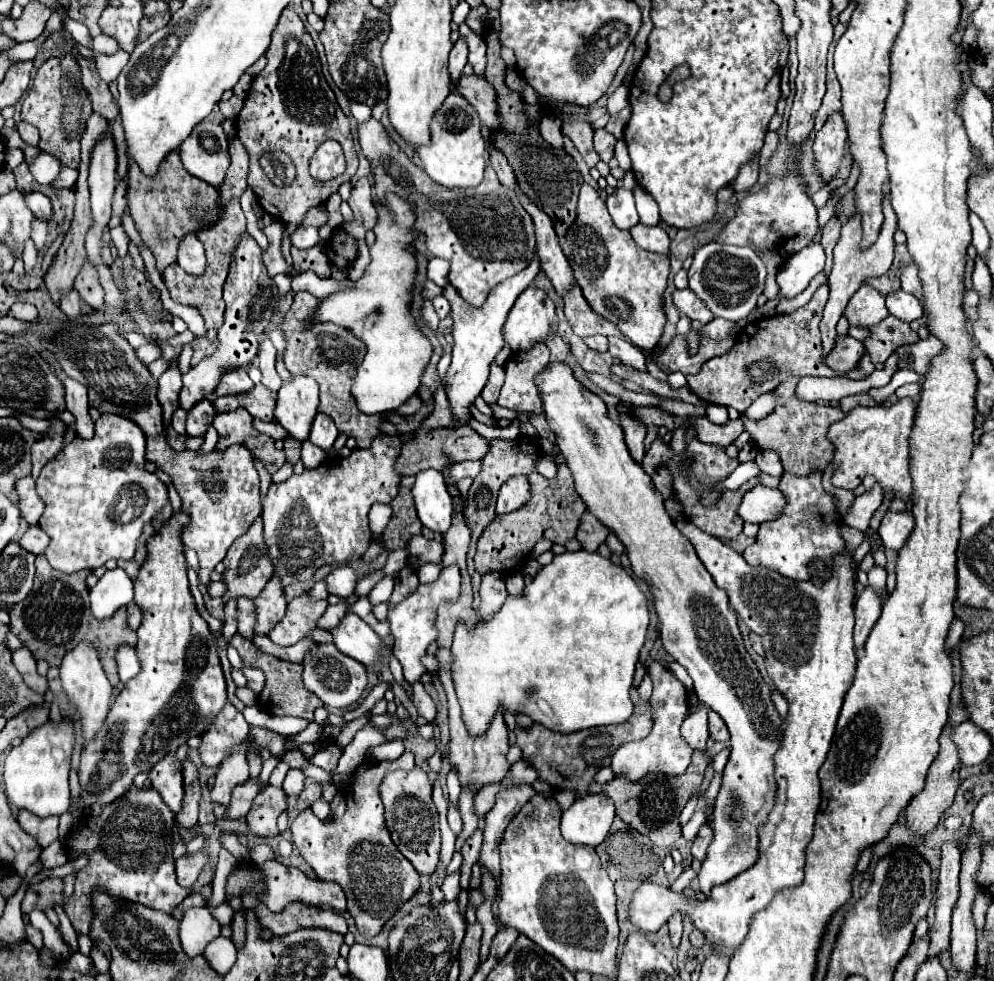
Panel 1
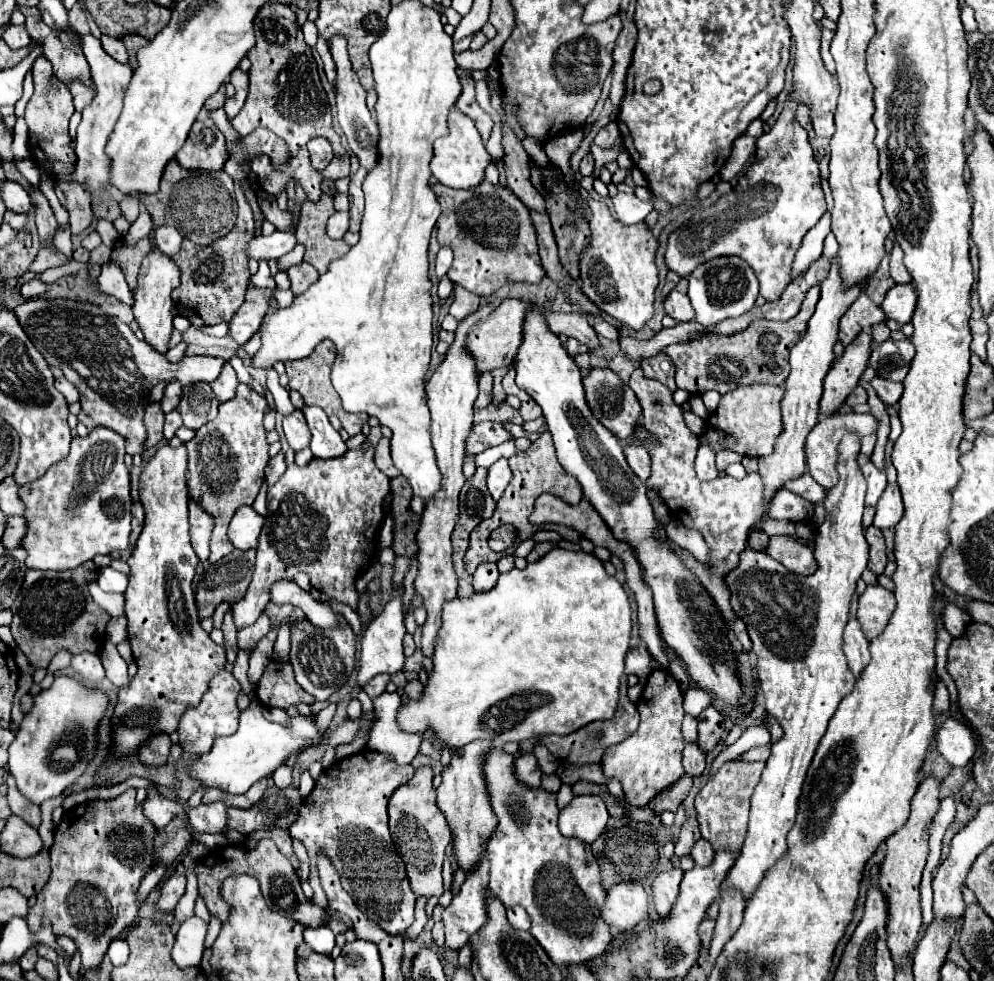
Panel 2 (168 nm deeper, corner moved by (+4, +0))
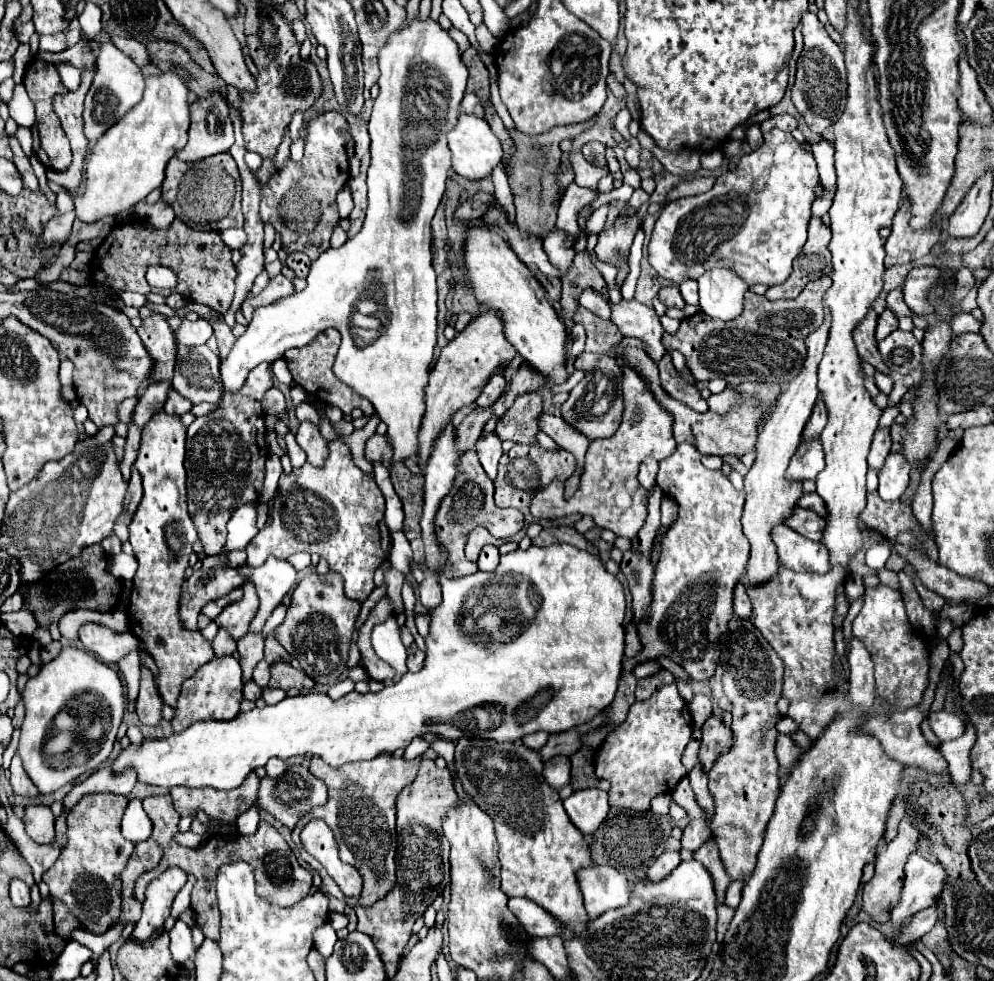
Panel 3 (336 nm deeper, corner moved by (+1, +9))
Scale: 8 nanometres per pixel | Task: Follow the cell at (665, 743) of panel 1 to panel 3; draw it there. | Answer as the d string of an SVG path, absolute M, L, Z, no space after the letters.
M676 683L662 687L648 701L634 703L622 725L602 743L594 757L598 779L610 781L610 805L634 811L648 811L656 795L672 793L686 775L682 753L692 739L692 717L688 703L680 697Z

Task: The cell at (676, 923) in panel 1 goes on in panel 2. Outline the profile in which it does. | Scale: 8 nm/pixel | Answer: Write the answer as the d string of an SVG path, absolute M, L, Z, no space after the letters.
M671 868L663 874L659 874L653 882L653 896L655 896L655 908L661 918L667 918L671 908L675 906L675 900L679 896L679 884L683 878L681 868Z

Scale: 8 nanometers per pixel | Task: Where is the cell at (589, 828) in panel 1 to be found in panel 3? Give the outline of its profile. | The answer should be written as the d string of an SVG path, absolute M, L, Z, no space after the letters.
M602 789L574 791L564 801L564 809L580 833L594 833L608 815L608 793Z

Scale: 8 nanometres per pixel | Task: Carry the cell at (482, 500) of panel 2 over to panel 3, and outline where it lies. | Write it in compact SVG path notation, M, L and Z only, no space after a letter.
M476 451L462 453L462 459L458 463L458 479L454 481L450 495L446 495L446 499L442 499L442 507L438 507L438 517L434 517L434 525L438 527L438 543L442 543L442 547L446 547L446 553L448 553L446 567L442 569L442 573L448 579L472 575L478 571L476 563L466 559L466 555L464 555L464 545L466 545L468 533L474 527L482 525L488 529L496 529L498 533L510 531L510 537L516 535L524 527L524 521L506 517L506 511L496 507L492 495L494 495L494 483L488 479L488 475L484 475L484 469L478 461Z

